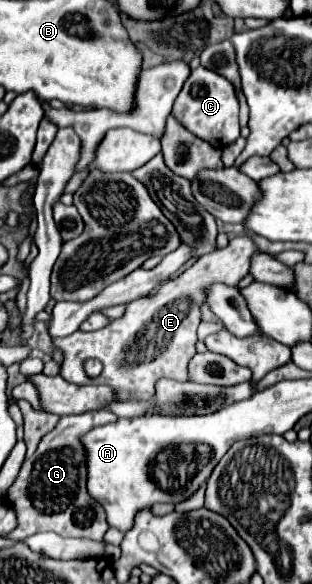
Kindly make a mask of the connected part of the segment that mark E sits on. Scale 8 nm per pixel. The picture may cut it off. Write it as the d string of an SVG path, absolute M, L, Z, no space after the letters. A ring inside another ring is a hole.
M251 235L233 237L225 249L215 251L197 259L185 273L177 279L169 279L161 285L157 295L149 295L137 301L131 301L123 317L111 321L107 327L83 333L75 331L73 335L53 339L53 343L63 351L65 361L61 365L61 377L75 385L109 385L115 391L125 389L125 399L151 399L155 393L155 383L163 377L185 381L187 365L197 353L197 327L201 321L199 307L205 303L205 287L209 283L237 285L251 267L251 257L259 253ZM99 359L103 371L99 377L91 379L85 373L85 361Z

